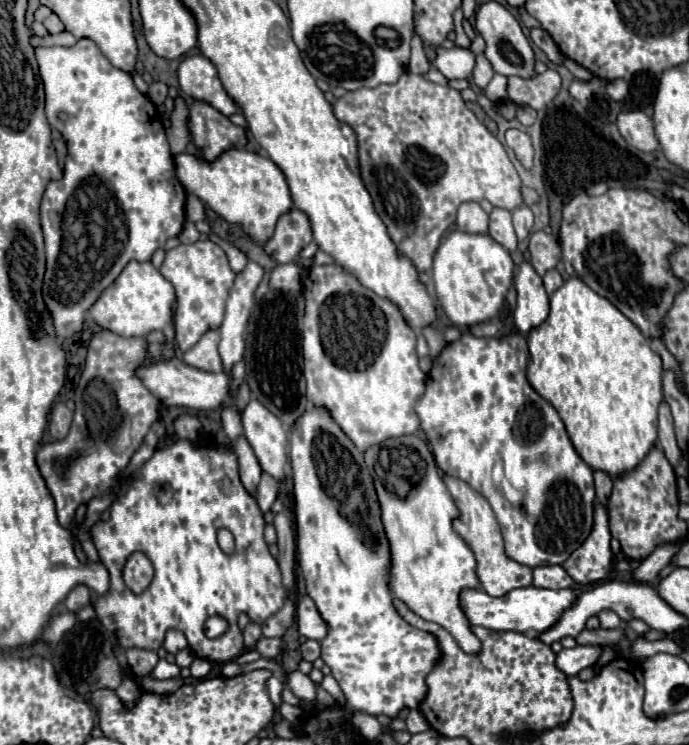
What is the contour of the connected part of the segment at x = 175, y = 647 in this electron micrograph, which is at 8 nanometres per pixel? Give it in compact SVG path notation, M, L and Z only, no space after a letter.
M171 628L167 634L165 634L165 642L163 642L163 648L169 652L169 654L177 654L181 650L185 650L189 644L187 644L187 638L183 636L183 632L179 632L177 628Z

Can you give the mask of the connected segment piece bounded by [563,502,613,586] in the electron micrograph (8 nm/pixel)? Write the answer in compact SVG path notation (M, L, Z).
M595 502L595 526L589 538L565 560L565 572L581 586L595 584L609 576L611 572L611 532L607 510Z

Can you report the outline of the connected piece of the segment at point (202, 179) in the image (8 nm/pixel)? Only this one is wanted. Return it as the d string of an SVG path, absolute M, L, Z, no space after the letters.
M233 148L211 164L205 164L189 154L179 154L173 158L173 162L175 174L185 190L209 204L229 224L245 228L255 244L265 244L273 236L279 216L283 216L283 212L291 212L293 208L289 186L279 166L255 152Z

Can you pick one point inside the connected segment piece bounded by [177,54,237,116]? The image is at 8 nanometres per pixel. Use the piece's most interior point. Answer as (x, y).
(198, 78)

